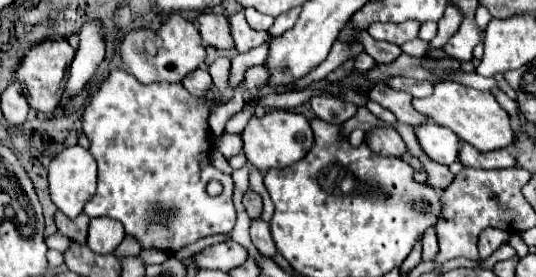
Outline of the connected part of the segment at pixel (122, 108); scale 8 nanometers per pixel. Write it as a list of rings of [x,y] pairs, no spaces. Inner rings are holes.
[[[112,70],[82,116],[84,134],[90,138],[90,152],[98,160],[98,192],[86,204],[84,212],[90,218],[108,216],[120,220],[126,228],[126,236],[136,238],[144,250],[170,250],[168,254],[204,236],[230,232],[236,224],[232,204],[234,182],[220,170],[216,172],[210,162],[214,148],[208,126],[210,112],[212,100],[194,98],[182,84],[140,84],[132,74]],[[214,178],[224,186],[220,196],[208,196],[206,192],[206,184]]]

